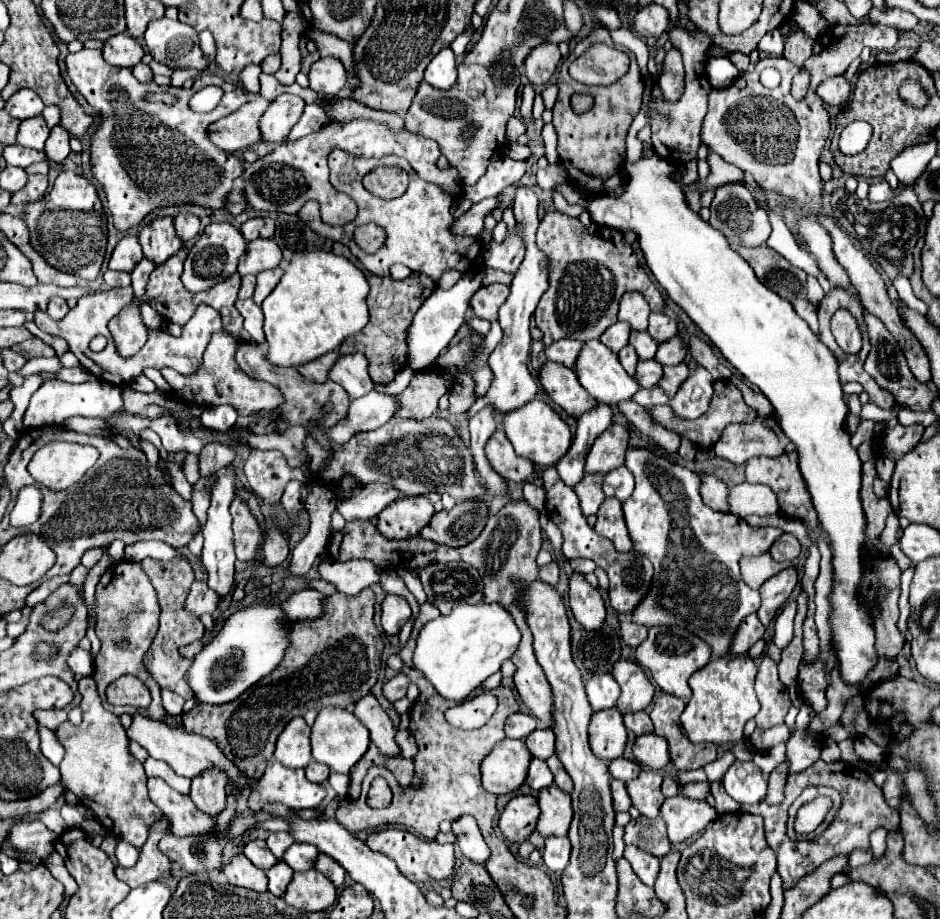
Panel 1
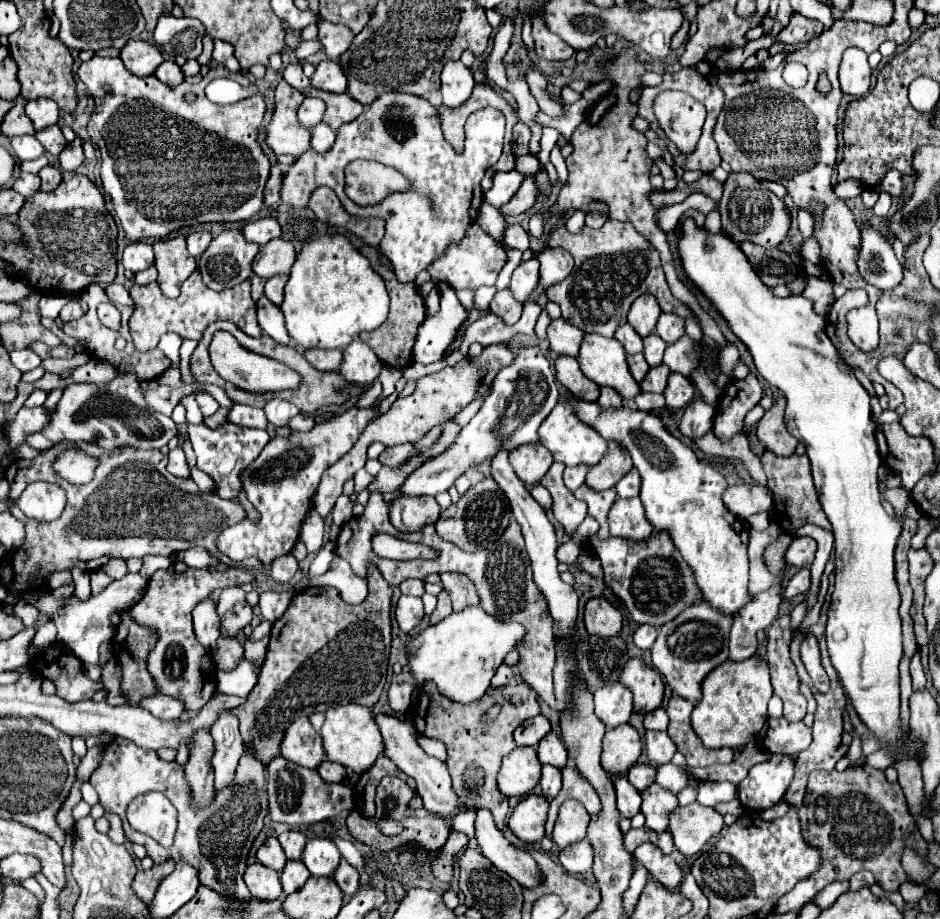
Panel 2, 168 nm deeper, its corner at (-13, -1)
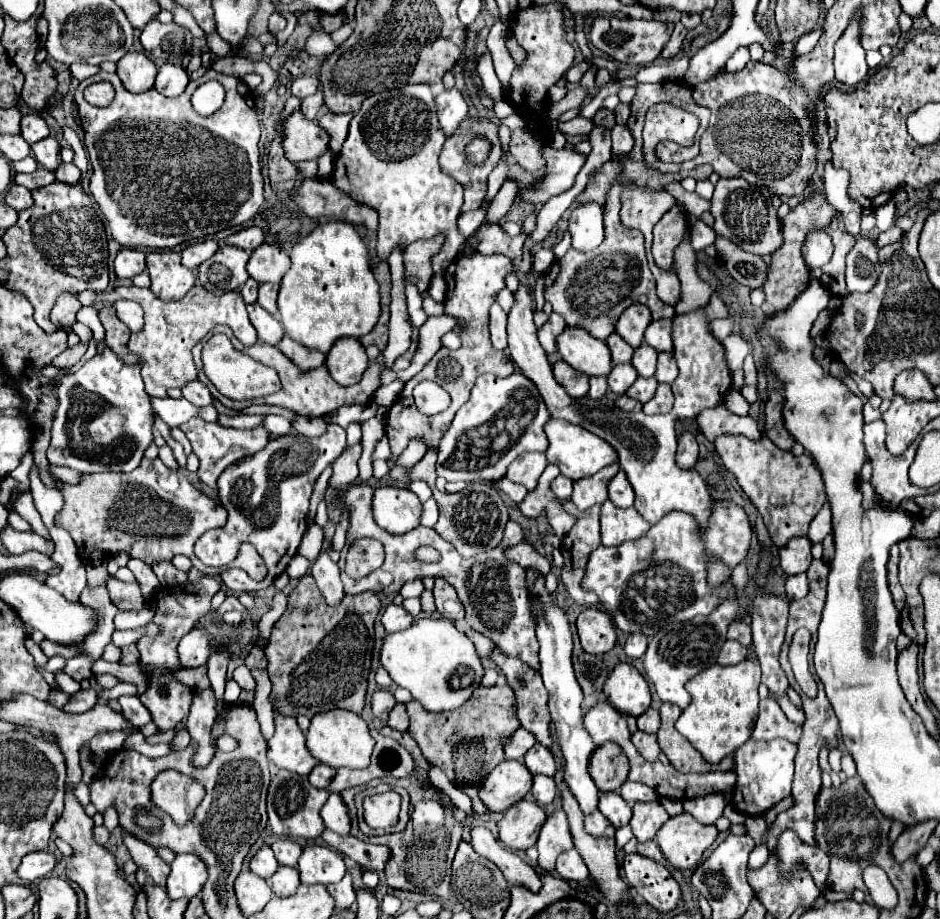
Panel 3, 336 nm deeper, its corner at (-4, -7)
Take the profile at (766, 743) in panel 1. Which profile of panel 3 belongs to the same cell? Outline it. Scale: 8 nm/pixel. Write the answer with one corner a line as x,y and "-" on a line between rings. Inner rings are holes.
767,698
761,700
759,704
759,718
751,734
751,740
759,742
759,740
773,740
773,738
785,738
797,744
801,738
801,726
787,720
781,706
773,698

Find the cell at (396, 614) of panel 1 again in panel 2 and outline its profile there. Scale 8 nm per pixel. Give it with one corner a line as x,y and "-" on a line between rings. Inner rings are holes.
400,596
398,604
396,604
396,620
398,626
404,634
408,634
410,630
414,630
424,618
424,606
420,598
414,596

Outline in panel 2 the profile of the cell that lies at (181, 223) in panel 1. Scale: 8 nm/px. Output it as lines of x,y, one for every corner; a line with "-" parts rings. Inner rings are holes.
200,230
200,232
192,232
186,240
188,240
188,250
190,250
190,254
196,258
196,256
200,256
200,254
206,252
206,248
208,248
210,242
212,242
212,236
210,236
210,232

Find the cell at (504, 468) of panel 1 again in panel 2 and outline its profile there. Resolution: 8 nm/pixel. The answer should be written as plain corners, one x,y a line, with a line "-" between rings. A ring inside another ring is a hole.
526,444
510,452
510,464
524,484
538,484
552,466
552,454
542,444

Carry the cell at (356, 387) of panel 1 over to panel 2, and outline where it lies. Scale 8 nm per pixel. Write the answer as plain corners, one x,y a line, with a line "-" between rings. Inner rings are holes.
356,338
352,344
346,346
344,360
342,360
338,372
348,382
368,386
378,378
380,368
382,368
382,362
372,352
372,348
368,344
364,344
360,338

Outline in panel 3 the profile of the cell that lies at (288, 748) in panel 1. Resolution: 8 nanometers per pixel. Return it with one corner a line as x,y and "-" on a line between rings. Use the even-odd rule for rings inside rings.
291,716
275,718
275,734
269,740
267,756
277,768
285,768
301,776
307,776
309,770
317,764
305,746
303,732

